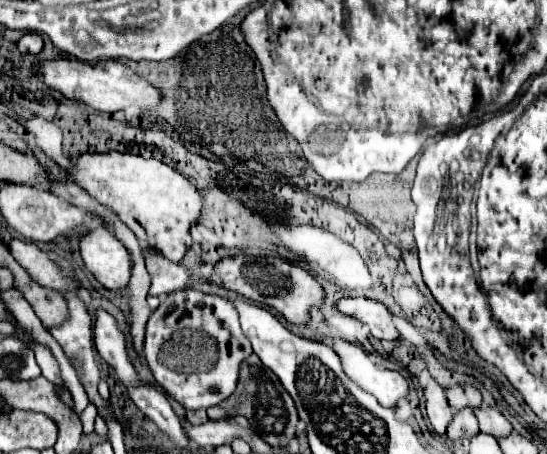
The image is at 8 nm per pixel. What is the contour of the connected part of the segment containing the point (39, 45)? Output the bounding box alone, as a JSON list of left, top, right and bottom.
[17,33,43,55]

